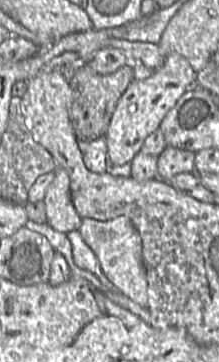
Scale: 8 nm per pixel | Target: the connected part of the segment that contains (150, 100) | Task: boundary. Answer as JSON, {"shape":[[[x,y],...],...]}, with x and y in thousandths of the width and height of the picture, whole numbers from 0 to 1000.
{"shape":[[[767,149],[731,193],[648,221],[607,221],[543,273],[479,367],[493,445],[548,459],[594,450],[639,420],[662,384],[708,365],[813,273],[863,246],[886,246],[900,202],[836,155]]]}

